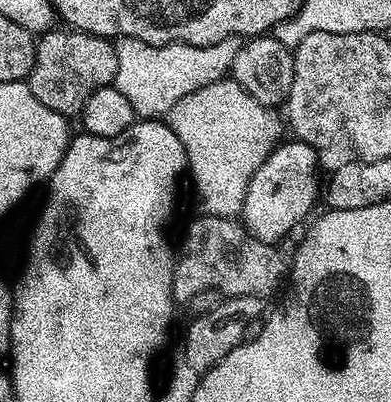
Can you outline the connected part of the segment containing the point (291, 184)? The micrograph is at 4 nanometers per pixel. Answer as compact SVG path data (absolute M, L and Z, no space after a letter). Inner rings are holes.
M300 141L278 142L273 152L255 169L247 185L245 200L241 203L240 218L243 226L254 239L264 243L280 244L280 239L308 213L313 202L319 199L317 171L319 164L315 149Z

